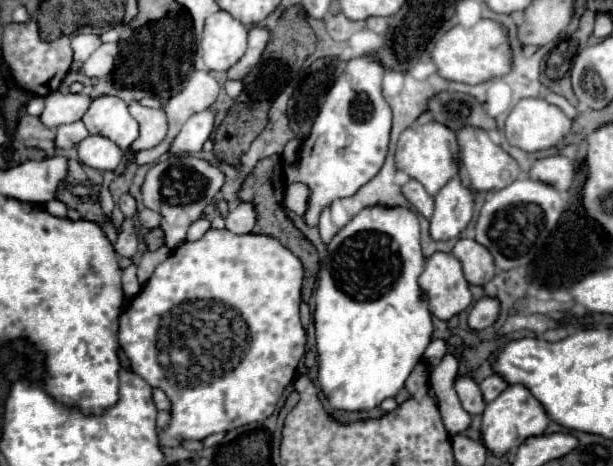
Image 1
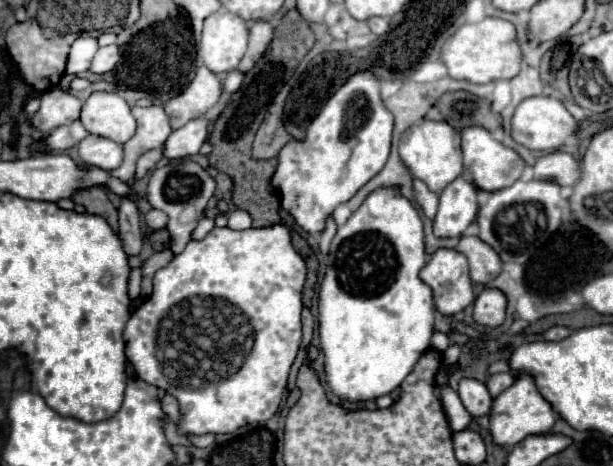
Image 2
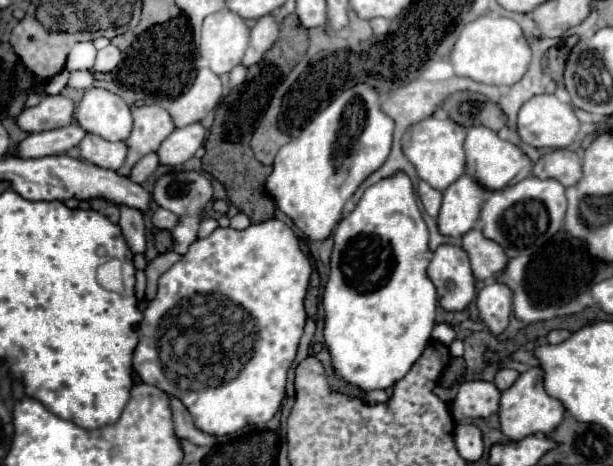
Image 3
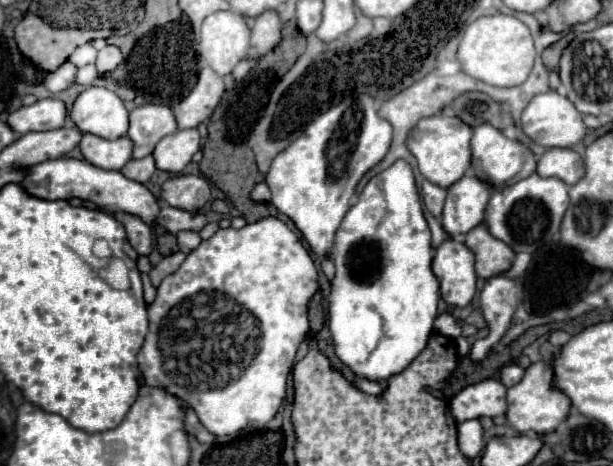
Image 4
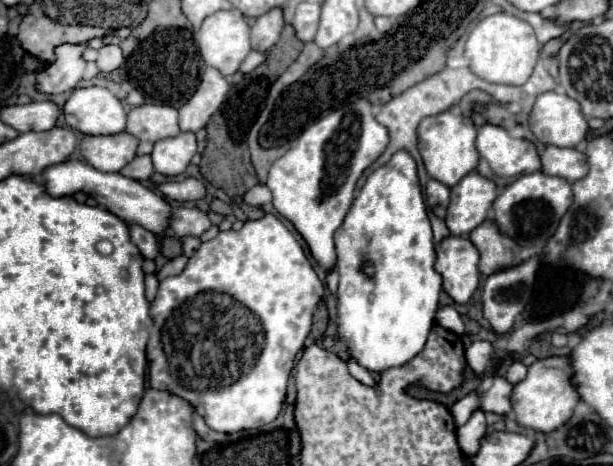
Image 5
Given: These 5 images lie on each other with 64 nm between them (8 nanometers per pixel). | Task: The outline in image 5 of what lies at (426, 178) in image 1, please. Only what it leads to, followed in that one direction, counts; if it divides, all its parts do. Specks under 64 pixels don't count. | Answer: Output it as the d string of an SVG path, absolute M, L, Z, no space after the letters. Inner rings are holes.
M442 112L438 116L430 116L426 120L422 120L422 124L418 126L418 150L422 154L426 172L446 184L446 186L454 186L458 184L466 174L470 174L472 170L476 170L478 166L478 150L476 150L476 126L470 118L462 116L462 114L452 114L452 112Z

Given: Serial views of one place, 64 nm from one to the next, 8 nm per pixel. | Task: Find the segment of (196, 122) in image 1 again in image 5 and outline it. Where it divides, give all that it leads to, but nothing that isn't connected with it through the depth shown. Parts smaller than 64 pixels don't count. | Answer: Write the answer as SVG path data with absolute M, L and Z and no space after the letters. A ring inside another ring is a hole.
M182 132L180 136L160 140L150 156L156 172L164 176L180 176L186 172L194 154L196 136L192 132Z

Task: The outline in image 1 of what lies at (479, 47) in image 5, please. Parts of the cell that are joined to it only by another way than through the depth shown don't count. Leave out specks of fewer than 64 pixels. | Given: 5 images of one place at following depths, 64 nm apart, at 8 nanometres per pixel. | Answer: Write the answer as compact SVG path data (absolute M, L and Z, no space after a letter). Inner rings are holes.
M480 20L470 28L454 26L436 42L432 60L438 66L438 74L454 82L482 84L492 78L506 76L512 70L512 48L508 28L496 20Z

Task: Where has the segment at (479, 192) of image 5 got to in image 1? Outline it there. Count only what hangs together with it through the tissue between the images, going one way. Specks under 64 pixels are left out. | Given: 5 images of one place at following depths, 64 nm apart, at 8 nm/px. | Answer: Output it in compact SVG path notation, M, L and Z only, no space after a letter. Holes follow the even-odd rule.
M452 178L438 194L434 216L430 218L430 236L434 240L456 238L472 220L474 192L460 178Z

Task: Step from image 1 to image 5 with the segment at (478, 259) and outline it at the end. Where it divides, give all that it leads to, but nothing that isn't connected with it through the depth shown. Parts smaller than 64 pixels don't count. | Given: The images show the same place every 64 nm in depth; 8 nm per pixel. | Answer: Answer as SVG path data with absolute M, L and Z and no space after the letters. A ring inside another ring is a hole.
M492 220L482 222L478 228L474 228L474 232L470 232L468 238L480 252L480 272L484 276L518 262L516 252L520 250L520 246L516 244L516 240L506 236Z

